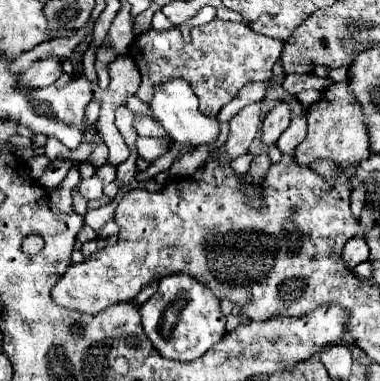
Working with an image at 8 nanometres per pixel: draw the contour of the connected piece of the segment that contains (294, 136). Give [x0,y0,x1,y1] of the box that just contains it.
[275,103,307,155]

